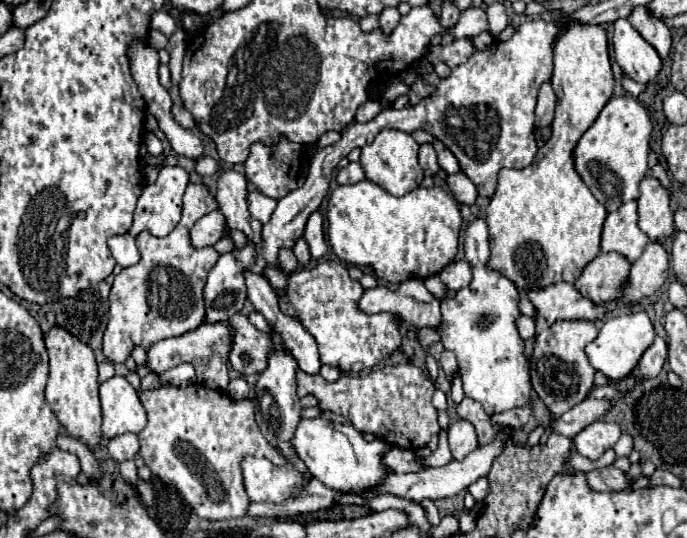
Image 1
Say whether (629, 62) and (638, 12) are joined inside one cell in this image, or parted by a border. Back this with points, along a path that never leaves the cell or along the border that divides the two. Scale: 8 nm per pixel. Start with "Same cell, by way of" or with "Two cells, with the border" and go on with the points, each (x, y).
Two cells, with the border (627, 18), (628, 22), (642, 35), (642, 38), (644, 38), (644, 40), (647, 40), (660, 53), (660, 56), (663, 59)

